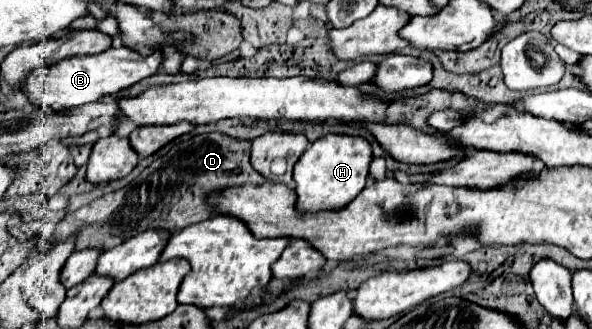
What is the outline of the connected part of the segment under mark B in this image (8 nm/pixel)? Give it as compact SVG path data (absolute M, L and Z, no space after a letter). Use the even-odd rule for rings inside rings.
M129 47L107 49L105 53L87 55L87 57L69 57L53 67L41 67L33 75L29 75L23 91L33 99L35 105L51 107L55 111L71 109L89 101L97 101L101 95L117 93L135 85L137 81L151 77L159 71L163 63L163 51L153 51L147 57L137 55L137 51L129 51Z

